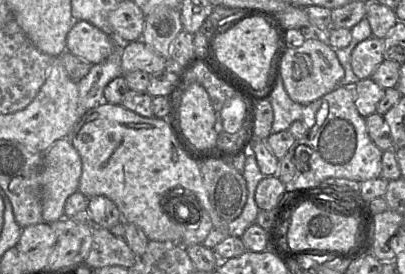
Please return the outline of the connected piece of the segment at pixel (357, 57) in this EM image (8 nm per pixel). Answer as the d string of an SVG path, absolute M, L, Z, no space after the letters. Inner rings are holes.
M372 36L355 46L351 53L350 64L354 74L361 80L371 78L384 60L384 41Z

